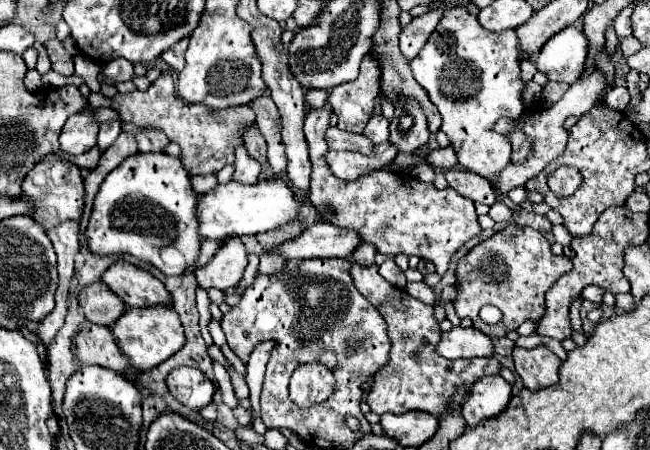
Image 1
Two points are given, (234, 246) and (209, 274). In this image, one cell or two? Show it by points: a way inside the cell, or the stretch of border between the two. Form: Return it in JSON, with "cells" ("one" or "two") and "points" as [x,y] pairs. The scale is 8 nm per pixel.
{"cells":"one","points":[[221,260]]}

